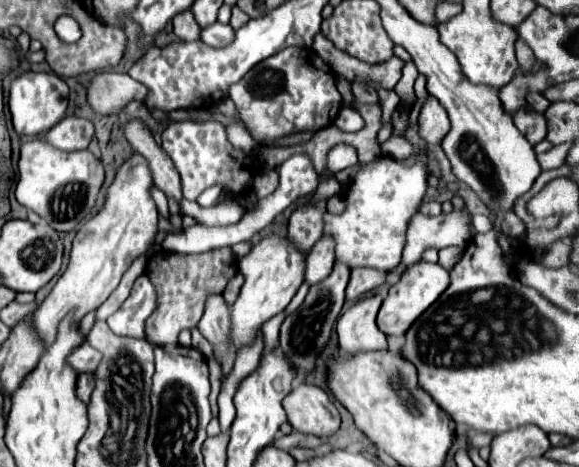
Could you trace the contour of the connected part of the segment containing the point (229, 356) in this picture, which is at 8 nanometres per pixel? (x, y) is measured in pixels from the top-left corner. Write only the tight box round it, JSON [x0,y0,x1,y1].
[197,295,236,377]

